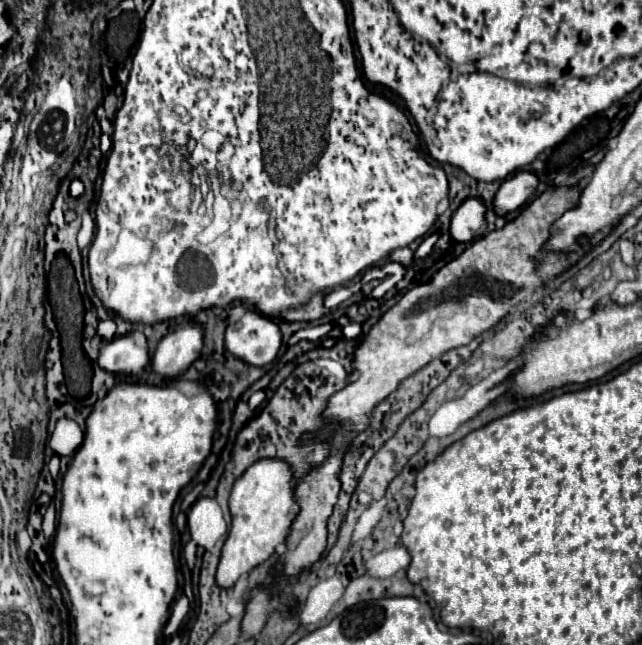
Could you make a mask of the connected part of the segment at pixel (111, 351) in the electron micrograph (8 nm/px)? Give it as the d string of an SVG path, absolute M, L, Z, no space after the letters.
M134 334L118 336L108 342L98 358L98 366L108 374L124 374L124 376L140 376L150 362L148 344L138 342Z

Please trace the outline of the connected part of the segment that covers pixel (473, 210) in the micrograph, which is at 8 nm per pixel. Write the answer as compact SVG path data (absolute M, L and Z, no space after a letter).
M468 198L452 216L450 240L460 244L474 240L478 228L484 226L484 214L486 206L478 198Z

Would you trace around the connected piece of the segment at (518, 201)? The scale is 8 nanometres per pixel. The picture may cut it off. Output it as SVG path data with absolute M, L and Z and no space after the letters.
M516 172L514 176L506 178L494 194L492 208L496 216L506 216L518 210L538 186L538 178L532 172Z

